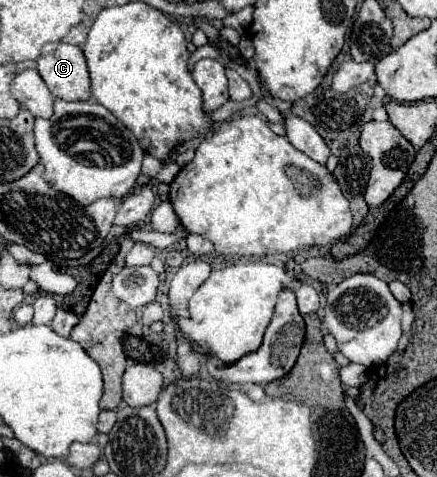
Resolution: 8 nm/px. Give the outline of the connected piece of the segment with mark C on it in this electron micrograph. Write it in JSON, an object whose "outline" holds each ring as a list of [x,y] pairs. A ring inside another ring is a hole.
{"outline":[[[48,43],[38,59],[38,73],[54,97],[64,101],[84,101],[90,97],[86,59],[80,47],[68,43]]]}

